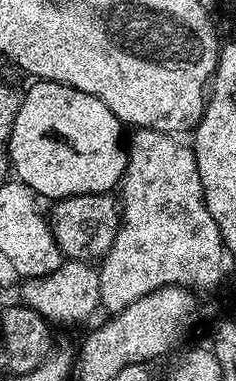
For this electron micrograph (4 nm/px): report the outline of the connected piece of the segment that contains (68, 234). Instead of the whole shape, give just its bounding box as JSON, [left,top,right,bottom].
[49,193,121,264]

